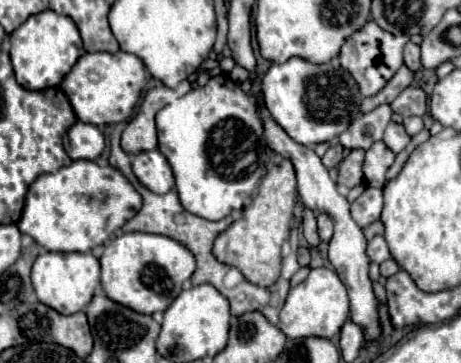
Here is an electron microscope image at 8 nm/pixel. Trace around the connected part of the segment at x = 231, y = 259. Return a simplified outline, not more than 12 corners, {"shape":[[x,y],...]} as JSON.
{"shape":[[288,159],[214,241],[214,257],[250,283],[280,275],[296,177]]}

